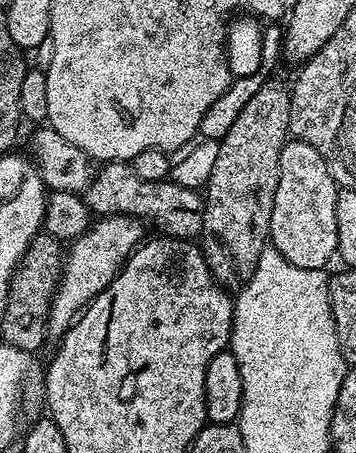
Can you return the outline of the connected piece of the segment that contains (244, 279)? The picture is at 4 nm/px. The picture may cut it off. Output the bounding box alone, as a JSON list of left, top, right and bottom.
[199,79,291,291]

